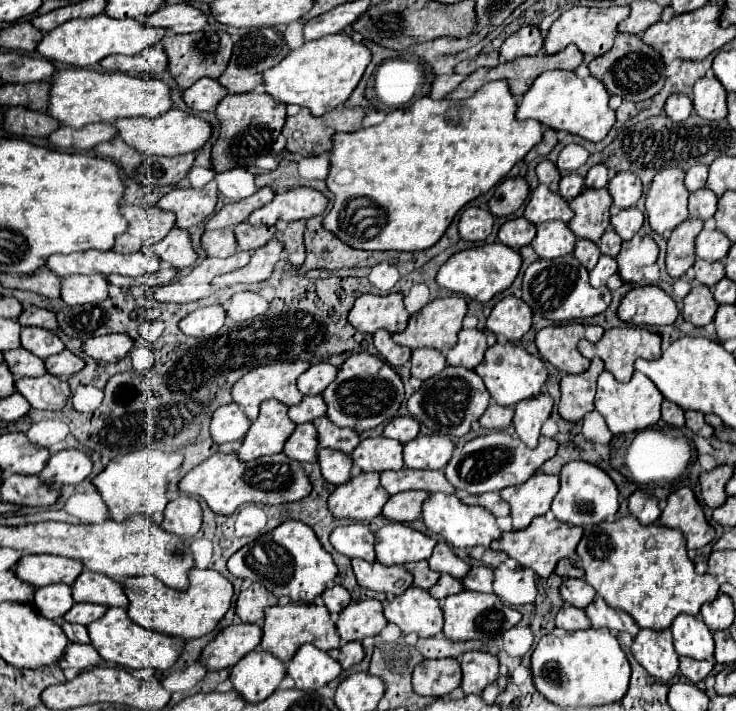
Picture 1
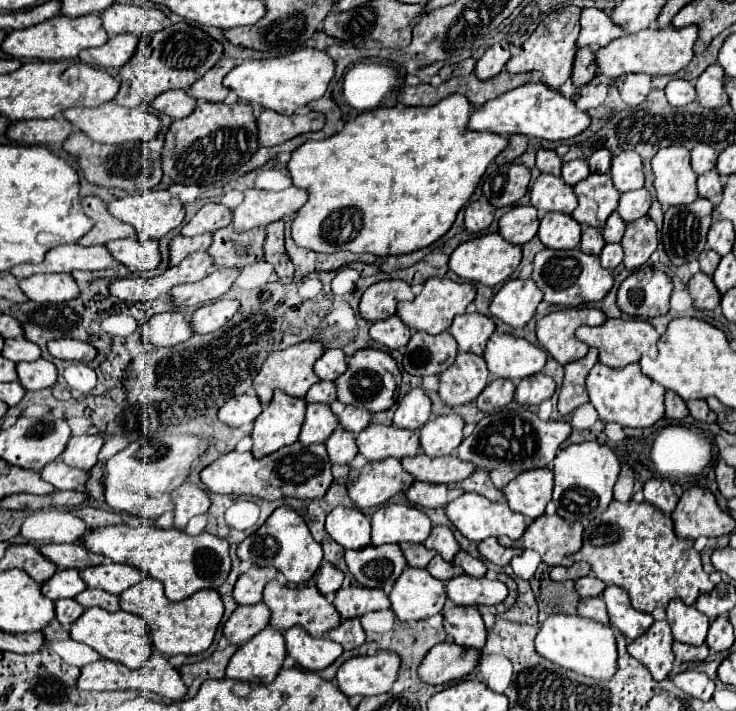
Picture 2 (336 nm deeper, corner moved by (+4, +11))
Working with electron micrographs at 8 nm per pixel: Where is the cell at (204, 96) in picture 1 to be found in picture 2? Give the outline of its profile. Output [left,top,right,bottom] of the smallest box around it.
[152,89,198,119]

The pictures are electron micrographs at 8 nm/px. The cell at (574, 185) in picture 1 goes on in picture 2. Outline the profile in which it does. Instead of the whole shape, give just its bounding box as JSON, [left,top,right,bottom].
[562,159,590,187]

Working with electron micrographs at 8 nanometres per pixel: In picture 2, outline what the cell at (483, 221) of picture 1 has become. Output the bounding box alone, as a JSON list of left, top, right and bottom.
[464,197,494,233]

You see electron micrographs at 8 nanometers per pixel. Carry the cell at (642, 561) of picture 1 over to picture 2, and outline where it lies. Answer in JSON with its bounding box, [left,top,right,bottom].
[576,499,714,613]

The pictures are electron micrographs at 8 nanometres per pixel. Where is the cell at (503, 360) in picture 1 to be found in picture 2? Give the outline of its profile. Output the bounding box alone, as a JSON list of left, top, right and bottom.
[484,333,546,381]

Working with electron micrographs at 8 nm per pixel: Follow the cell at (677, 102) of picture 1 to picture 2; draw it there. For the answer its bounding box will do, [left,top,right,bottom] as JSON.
[666,79,696,107]

